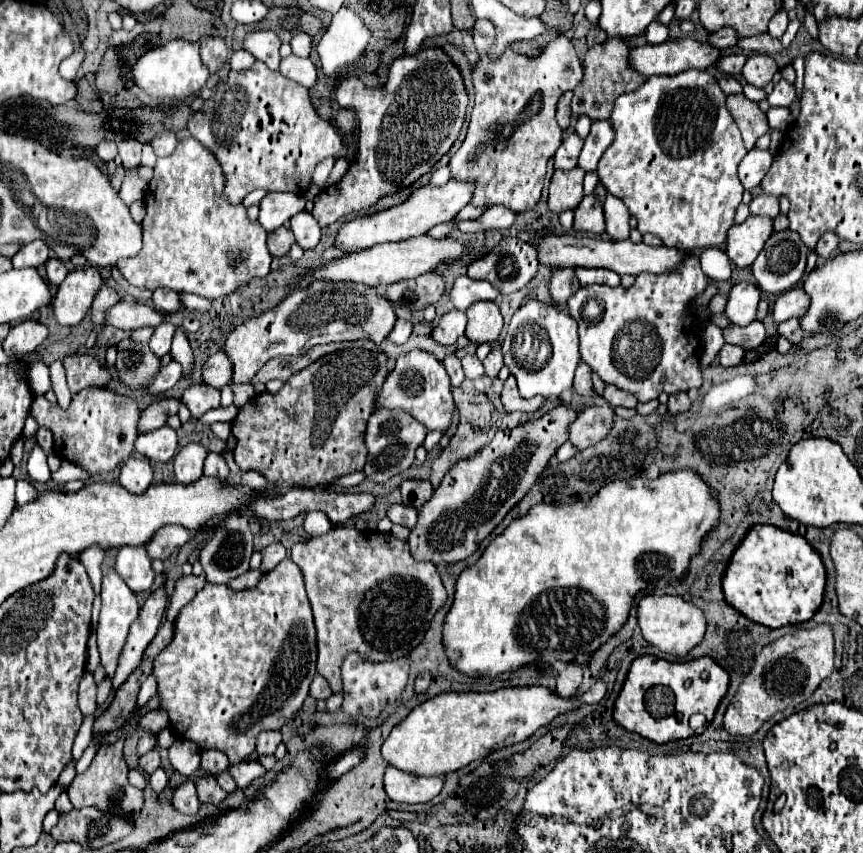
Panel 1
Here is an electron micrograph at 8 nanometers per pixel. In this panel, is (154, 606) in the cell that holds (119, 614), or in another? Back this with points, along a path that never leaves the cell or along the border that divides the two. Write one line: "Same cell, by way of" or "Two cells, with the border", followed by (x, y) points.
Two cells, with the border (112, 679), (113, 675), (115, 674), (115, 671), (117, 670), (117, 665), (123, 647), (127, 642), (130, 626), (139, 618), (140, 606)

